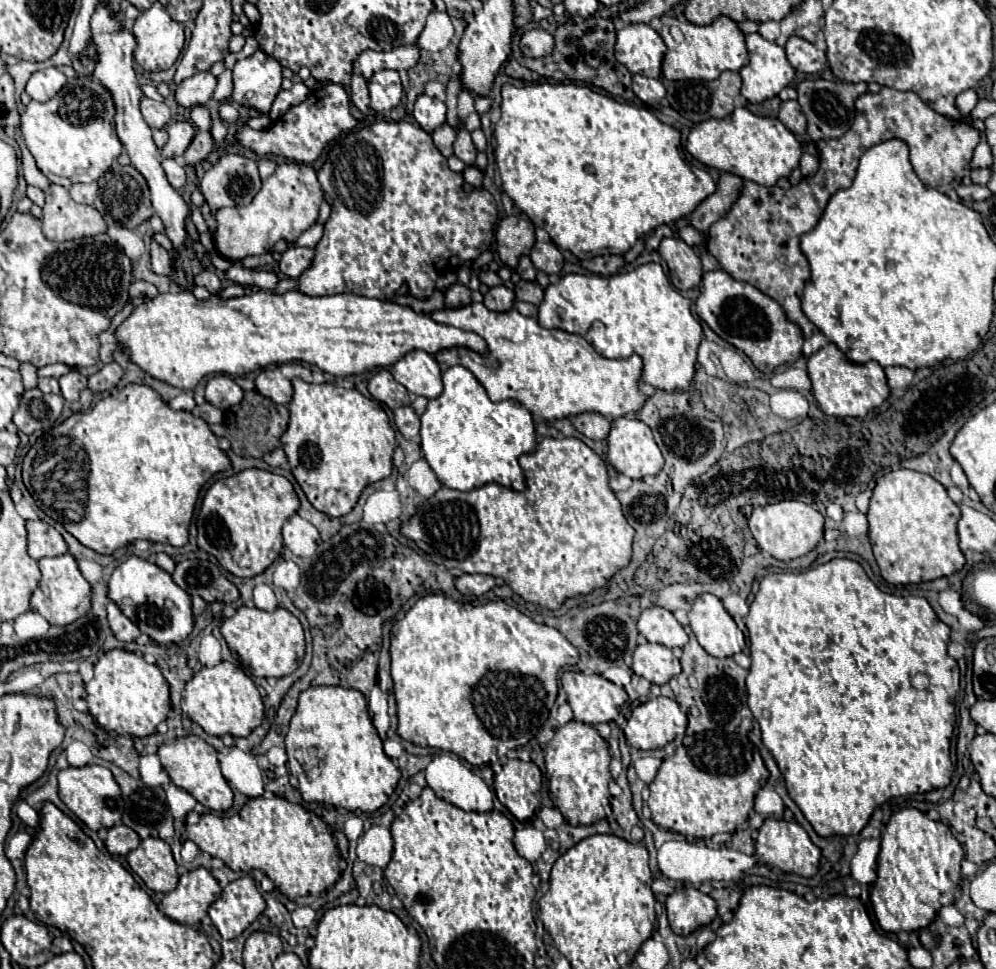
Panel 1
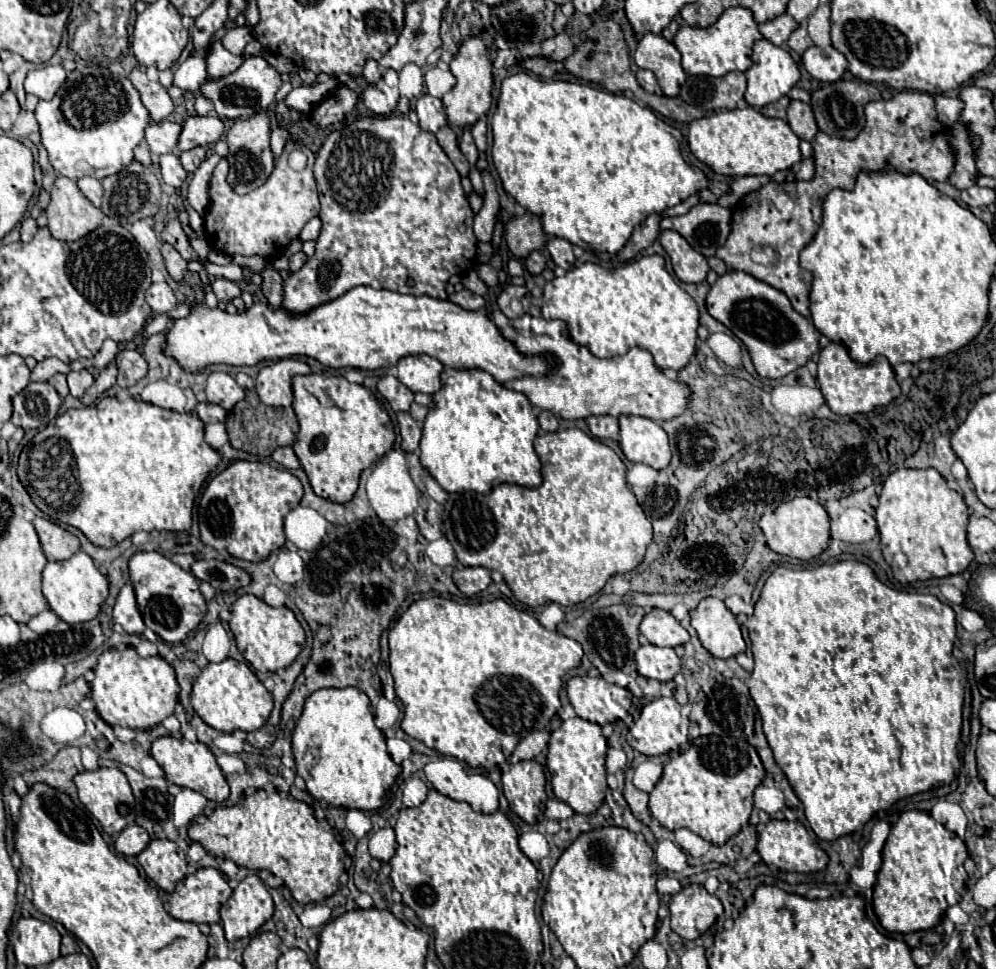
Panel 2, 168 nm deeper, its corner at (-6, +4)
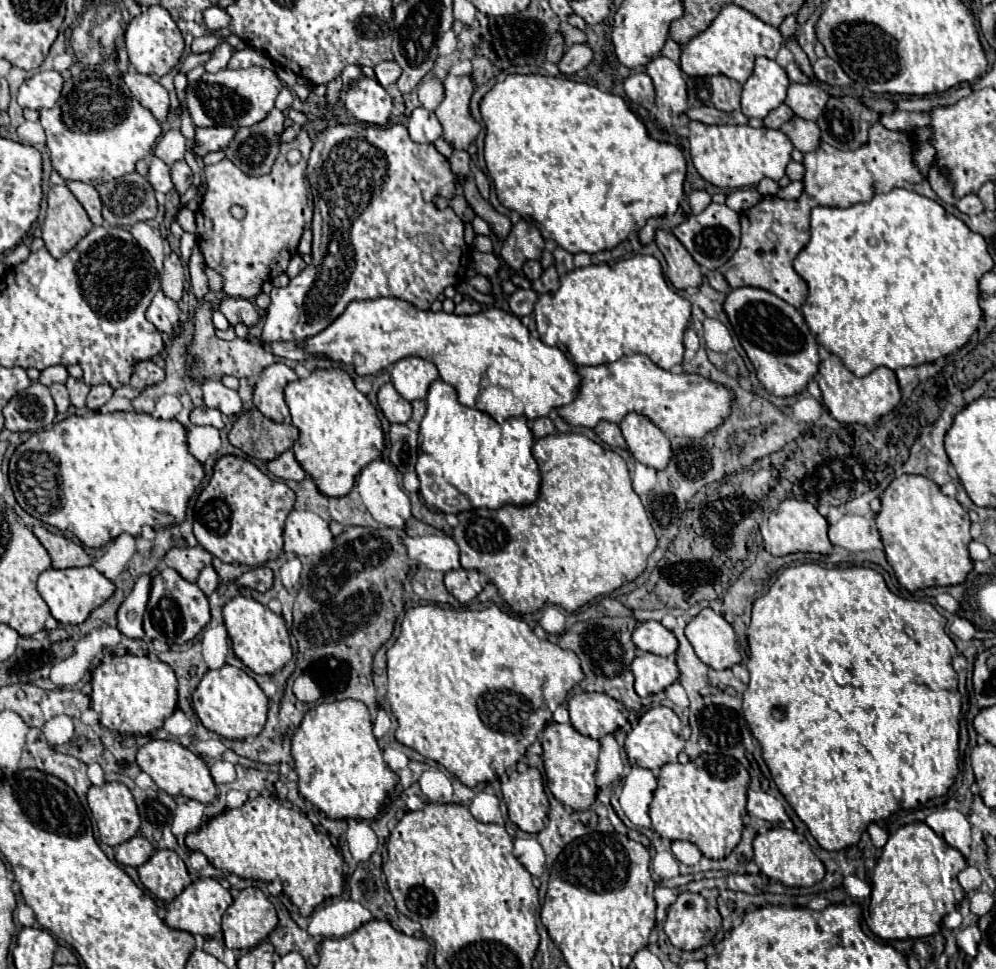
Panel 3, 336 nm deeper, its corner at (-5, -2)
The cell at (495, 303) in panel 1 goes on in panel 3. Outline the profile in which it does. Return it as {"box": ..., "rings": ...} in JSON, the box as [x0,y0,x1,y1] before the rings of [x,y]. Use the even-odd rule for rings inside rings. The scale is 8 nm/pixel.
{"box":[508,289,538,317],"rings":[[[518,289],[518,291],[512,293],[510,299],[508,299],[508,305],[510,305],[512,315],[516,315],[516,317],[532,315],[536,299],[538,299],[538,295],[536,295],[532,289],[528,289],[528,291],[526,291],[526,289]]]}

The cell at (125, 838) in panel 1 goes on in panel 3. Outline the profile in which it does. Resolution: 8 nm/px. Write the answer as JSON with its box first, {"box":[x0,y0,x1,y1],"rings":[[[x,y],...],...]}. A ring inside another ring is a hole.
{"box":[116,835,154,867],"rings":[[[136,835],[124,843],[120,843],[116,847],[116,861],[120,865],[130,865],[130,867],[140,867],[142,863],[146,863],[150,859],[150,855],[154,853],[154,847],[152,843],[142,837],[142,835]]]}

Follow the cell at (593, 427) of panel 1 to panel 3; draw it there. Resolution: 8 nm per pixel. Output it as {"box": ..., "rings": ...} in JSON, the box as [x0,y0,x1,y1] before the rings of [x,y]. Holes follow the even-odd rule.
{"box":[594,421,626,449],"rings":[[[600,421],[596,427],[594,427],[594,433],[608,445],[612,447],[622,447],[626,449],[626,443],[624,443],[624,437],[620,433],[620,427],[616,423],[610,423],[610,421]]]}

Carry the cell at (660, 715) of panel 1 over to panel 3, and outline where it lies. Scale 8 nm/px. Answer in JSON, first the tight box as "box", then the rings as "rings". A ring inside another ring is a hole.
{"box":[624,707,686,771],"rings":[[[654,707],[648,713],[644,713],[638,725],[626,735],[626,741],[624,741],[630,765],[646,767],[652,771],[658,771],[666,763],[674,763],[685,745],[686,741],[682,737],[682,721],[670,707]]]}

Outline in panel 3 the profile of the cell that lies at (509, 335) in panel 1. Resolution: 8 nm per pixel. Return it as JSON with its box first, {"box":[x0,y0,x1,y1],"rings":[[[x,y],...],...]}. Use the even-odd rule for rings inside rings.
{"box":[558,355,732,437],"rings":[[[626,355],[614,363],[608,365],[598,365],[598,367],[578,367],[580,375],[580,385],[578,385],[578,395],[572,403],[558,407],[558,415],[568,423],[568,425],[582,425],[594,429],[598,421],[606,419],[610,423],[620,423],[628,413],[638,413],[648,417],[662,433],[666,435],[682,435],[682,437],[704,437],[710,433],[710,429],[716,429],[726,413],[730,413],[730,401],[732,393],[720,385],[710,383],[708,379],[700,375],[688,375],[688,373],[670,373],[654,365],[646,355]]]}

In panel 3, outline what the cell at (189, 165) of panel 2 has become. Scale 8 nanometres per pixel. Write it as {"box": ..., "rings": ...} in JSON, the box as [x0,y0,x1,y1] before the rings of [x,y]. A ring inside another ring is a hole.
{"box":[172,161,192,195],"rings":[[[176,161],[172,165],[172,181],[174,181],[174,187],[176,187],[176,191],[180,195],[190,189],[190,185],[192,185],[192,169],[188,167],[186,161]]]}

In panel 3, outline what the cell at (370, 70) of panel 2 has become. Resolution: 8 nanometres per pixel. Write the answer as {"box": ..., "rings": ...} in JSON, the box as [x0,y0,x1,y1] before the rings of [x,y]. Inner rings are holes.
{"box":[374,61,402,89],"rings":[[[382,61],[374,67],[374,73],[376,73],[376,79],[380,81],[380,85],[384,89],[388,89],[390,85],[394,85],[402,73],[402,69],[398,69],[398,63],[396,61]]]}

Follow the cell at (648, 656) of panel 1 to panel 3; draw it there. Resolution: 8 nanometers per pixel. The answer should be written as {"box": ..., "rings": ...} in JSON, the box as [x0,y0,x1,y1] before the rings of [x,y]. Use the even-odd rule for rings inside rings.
{"box":[632,653,680,697],"rings":[[[654,653],[638,655],[632,661],[632,673],[636,677],[634,689],[640,697],[660,693],[668,685],[678,681],[678,677],[680,677],[674,655],[660,657],[660,655],[654,655]]]}

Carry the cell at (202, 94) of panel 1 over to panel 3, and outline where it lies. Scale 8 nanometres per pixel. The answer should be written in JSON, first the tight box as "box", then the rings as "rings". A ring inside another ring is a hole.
{"box":[228,47,276,69],"rings":[[[246,47],[244,51],[234,51],[232,59],[228,61],[228,69],[248,69],[252,65],[260,65],[266,69],[276,69],[276,65],[270,61],[270,57],[266,57],[262,51],[254,49],[254,47]]]}

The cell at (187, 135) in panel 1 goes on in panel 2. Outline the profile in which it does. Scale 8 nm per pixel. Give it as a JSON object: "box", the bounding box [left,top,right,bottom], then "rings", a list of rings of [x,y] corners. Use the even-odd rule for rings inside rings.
{"box":[179,117,223,151],"rings":[[[187,117],[179,137],[179,151],[189,151],[195,147],[211,147],[223,135],[223,121],[219,117]]]}

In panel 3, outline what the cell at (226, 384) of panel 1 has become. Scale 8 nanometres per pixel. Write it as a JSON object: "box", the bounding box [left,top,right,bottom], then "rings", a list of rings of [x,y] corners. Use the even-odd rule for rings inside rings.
{"box":[202,381,242,417],"rings":[[[204,381],[202,391],[204,391],[206,407],[218,409],[226,417],[238,415],[242,411],[242,399],[240,399],[238,391],[228,389],[222,381]]]}

